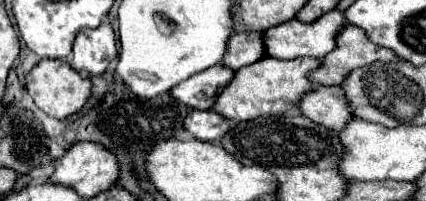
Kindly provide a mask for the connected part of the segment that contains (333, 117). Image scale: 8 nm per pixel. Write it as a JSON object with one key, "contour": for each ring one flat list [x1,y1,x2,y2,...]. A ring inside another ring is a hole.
{"contour":[[321,86,311,90,301,100,301,112,317,124,333,130,343,130,349,120,353,120,351,106,345,98,341,86]]}

